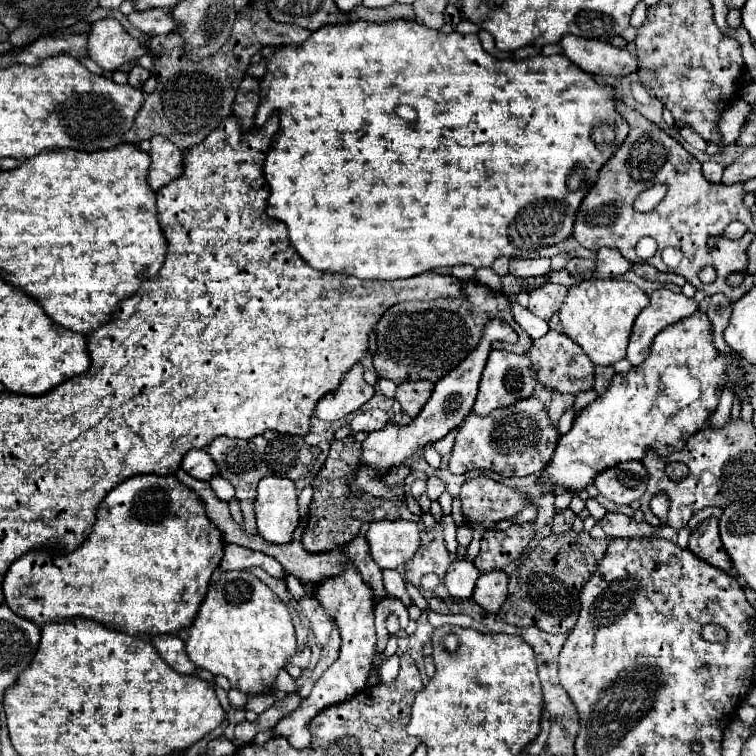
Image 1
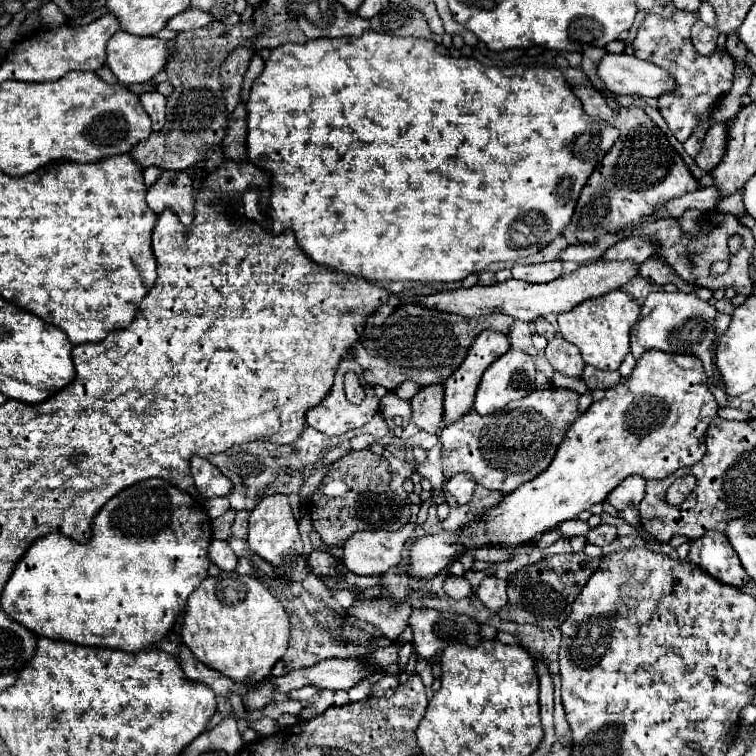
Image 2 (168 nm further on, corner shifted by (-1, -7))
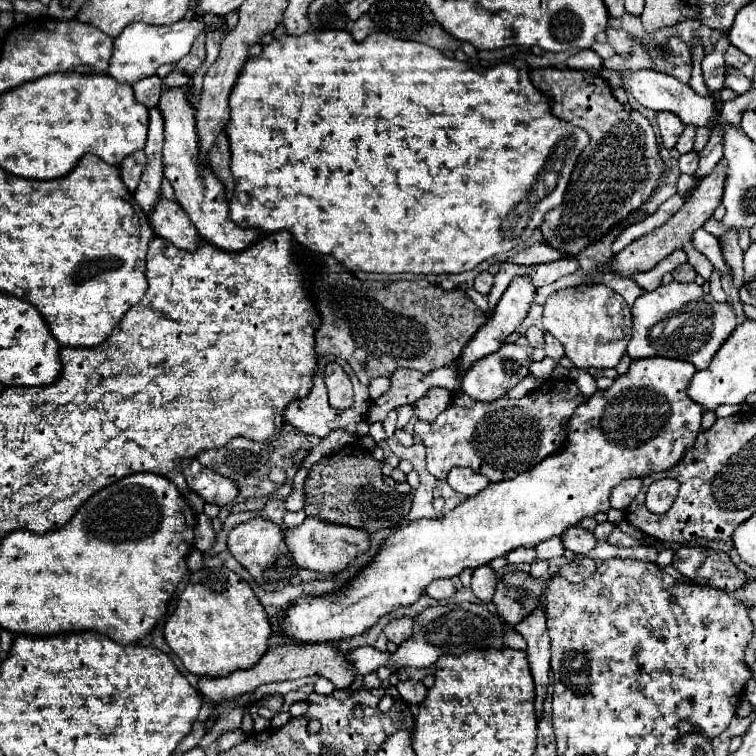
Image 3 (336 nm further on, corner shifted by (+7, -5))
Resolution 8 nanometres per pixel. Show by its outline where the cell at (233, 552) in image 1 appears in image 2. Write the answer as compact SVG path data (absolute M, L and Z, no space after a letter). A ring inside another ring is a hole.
M213 539L211 547L209 547L209 557L223 571L235 571L237 563L239 563L239 559L235 557L233 549L229 547L229 543L221 541L221 539Z

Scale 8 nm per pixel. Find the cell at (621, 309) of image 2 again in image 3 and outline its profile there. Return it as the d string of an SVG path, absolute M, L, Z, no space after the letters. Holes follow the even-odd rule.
M577 285L577 287L567 287L551 293L545 301L545 311L543 311L543 327L549 331L553 337L557 337L565 349L565 357L573 361L573 365L582 369L615 368L619 359L623 357L627 343L631 339L631 311L627 301L609 289L607 285Z

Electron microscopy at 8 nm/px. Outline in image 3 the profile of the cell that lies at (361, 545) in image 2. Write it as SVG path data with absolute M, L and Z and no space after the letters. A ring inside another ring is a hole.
M311 515L311 517L305 517L305 521L299 527L289 529L285 533L285 543L287 543L287 549L293 555L295 563L301 569L331 575L331 573L337 573L337 571L345 569L357 555L367 551L369 535L363 529L353 529L353 527L347 527L347 525L327 523L325 519L315 519Z

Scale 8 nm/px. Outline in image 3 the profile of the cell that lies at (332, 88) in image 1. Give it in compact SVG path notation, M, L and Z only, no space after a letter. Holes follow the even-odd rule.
M319 31L275 39L269 45L263 45L257 59L249 57L245 61L229 95L229 109L227 137L231 147L231 173L237 181L235 195L249 195L249 205L229 205L231 221L239 227L255 227L265 233L285 229L311 253L331 255L349 271L359 269L369 273L457 274L477 267L481 261L497 253L515 249L533 235L541 225L543 215L563 201L575 161L589 143L583 129L565 123L551 113L549 99L543 99L533 87L525 61L500 62L487 71L473 71L461 61L447 59L433 47L395 39L385 33L371 33L361 43L355 43L347 31Z

